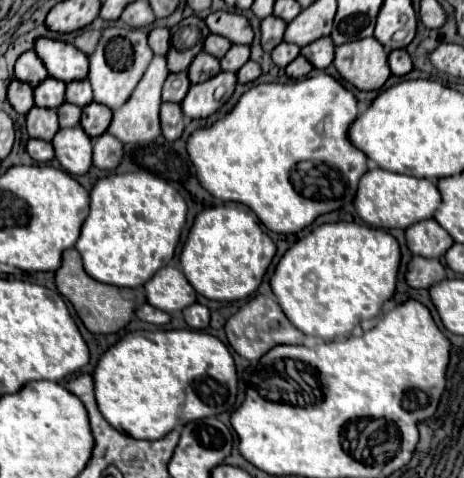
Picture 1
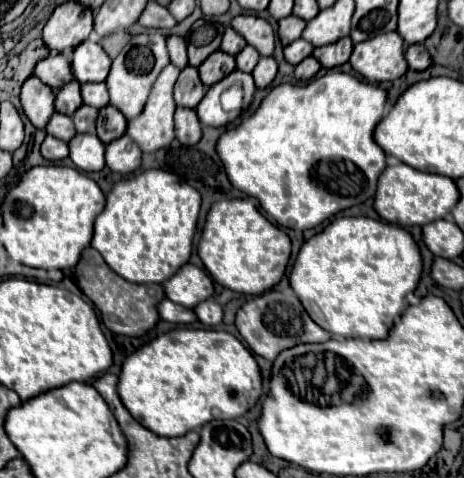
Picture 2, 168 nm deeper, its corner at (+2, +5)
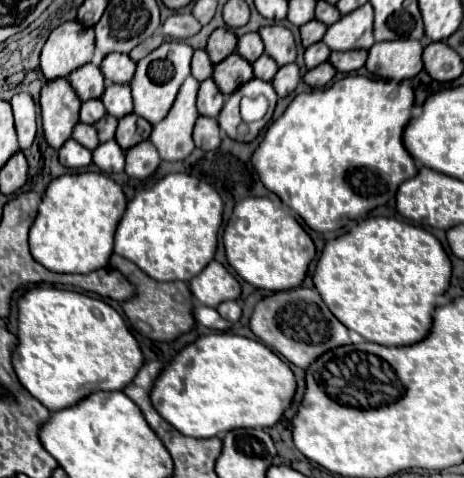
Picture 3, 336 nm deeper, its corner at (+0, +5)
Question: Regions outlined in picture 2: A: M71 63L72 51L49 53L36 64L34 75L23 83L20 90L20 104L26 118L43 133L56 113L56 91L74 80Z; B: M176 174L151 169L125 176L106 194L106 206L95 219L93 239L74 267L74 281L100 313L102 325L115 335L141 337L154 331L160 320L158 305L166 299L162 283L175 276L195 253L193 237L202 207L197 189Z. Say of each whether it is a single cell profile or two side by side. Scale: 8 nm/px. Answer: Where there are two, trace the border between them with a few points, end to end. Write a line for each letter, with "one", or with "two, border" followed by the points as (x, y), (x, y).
A: two, border (34, 75), (45, 83), (55, 91)
B: two, border (90, 247), (94, 247), (106, 263), (122, 277), (133, 282), (161, 284)

